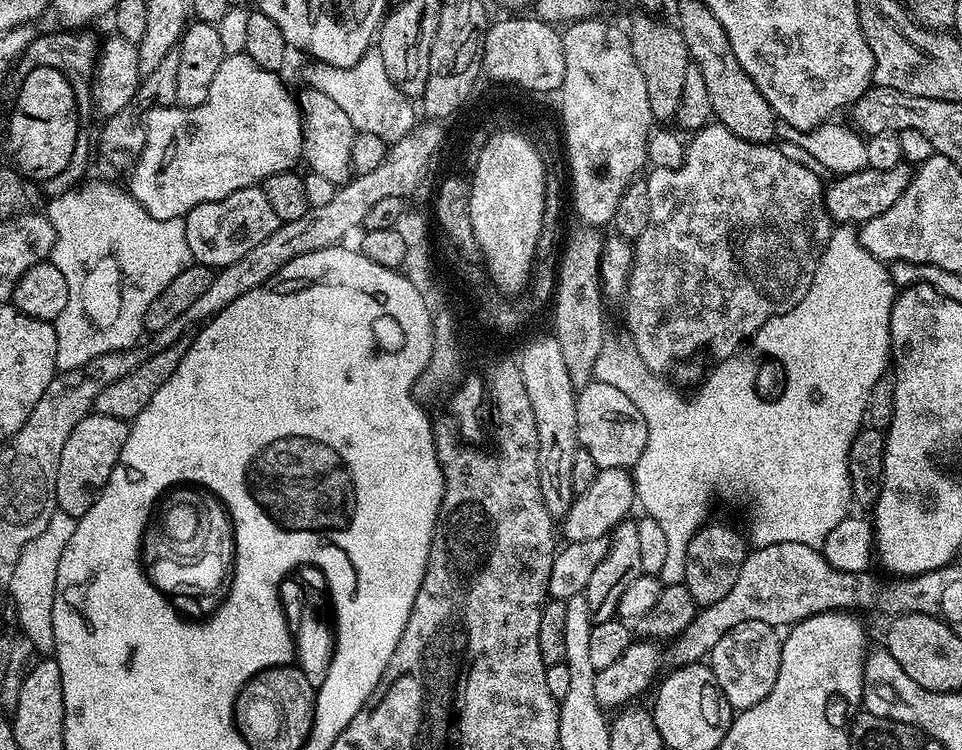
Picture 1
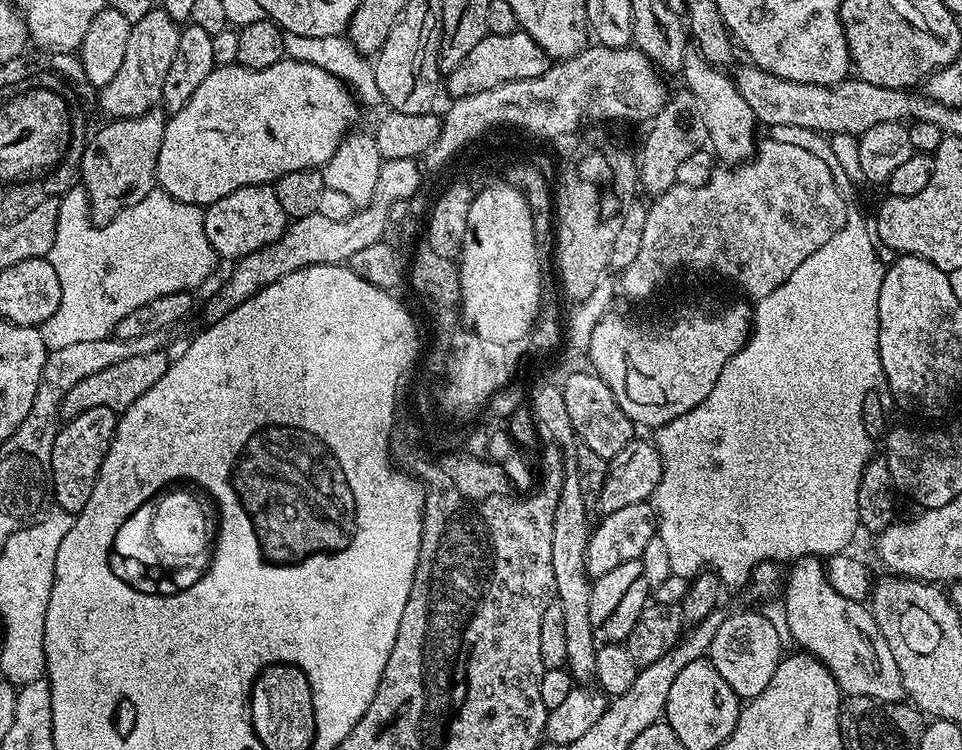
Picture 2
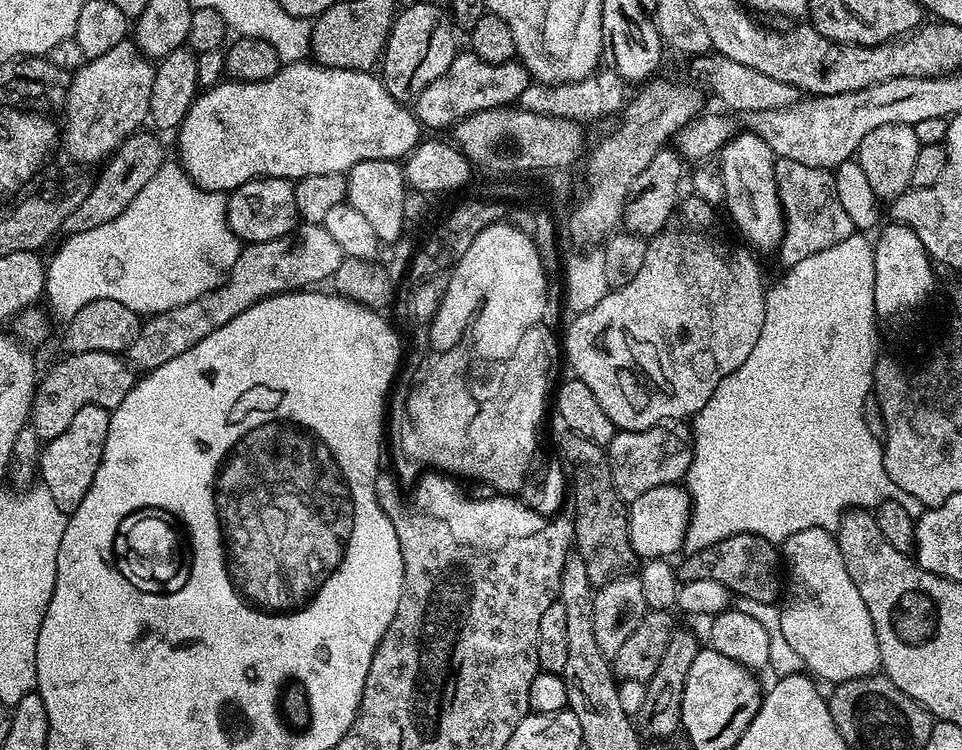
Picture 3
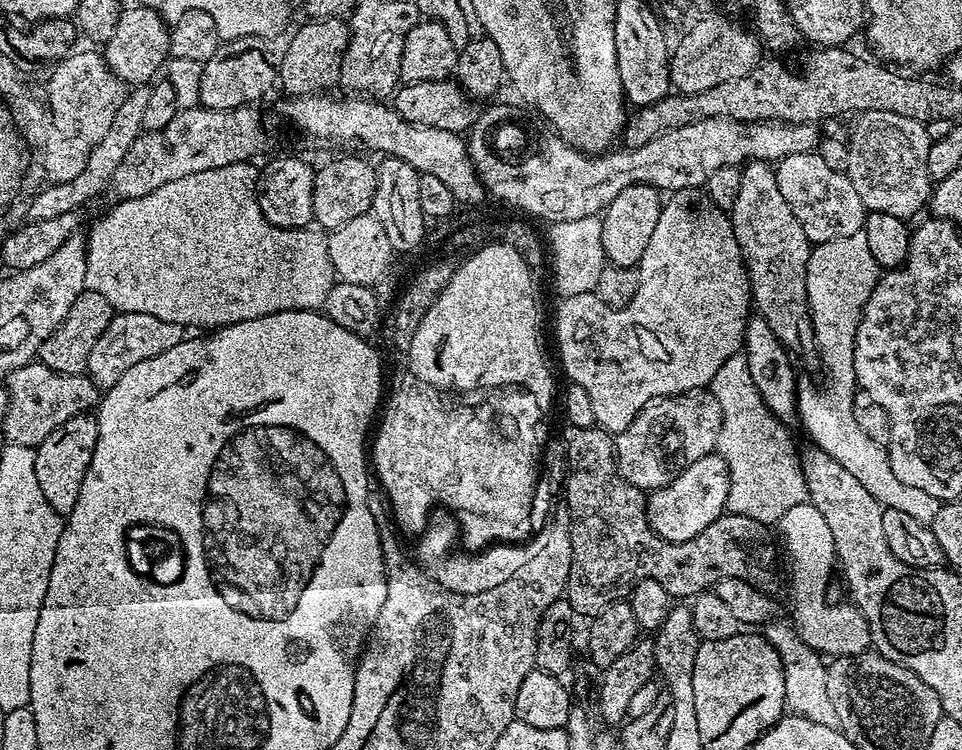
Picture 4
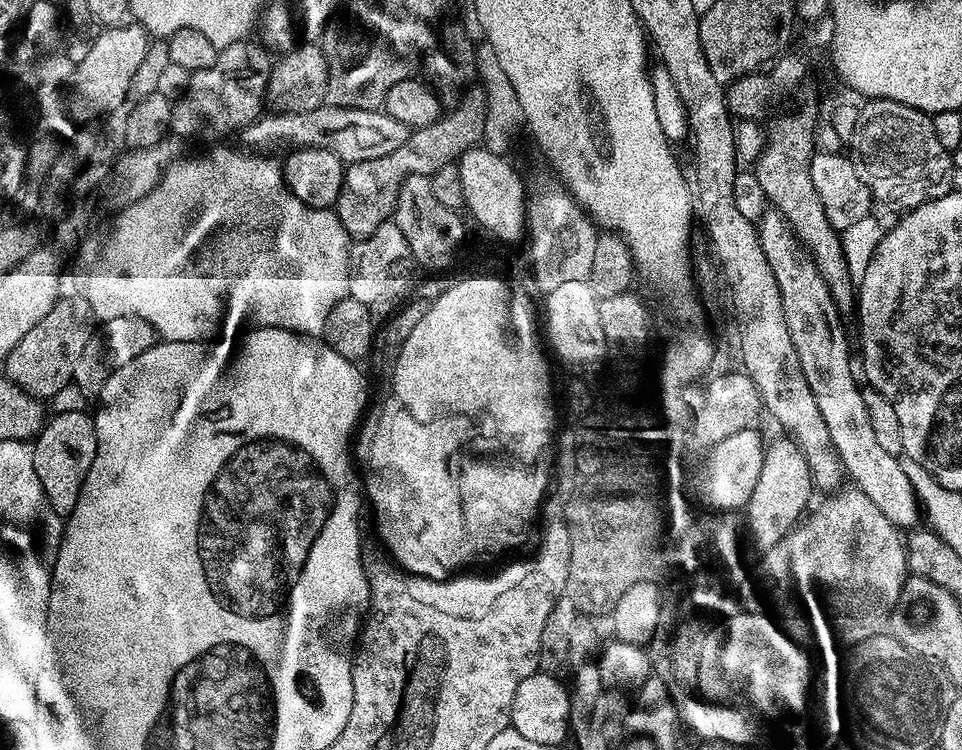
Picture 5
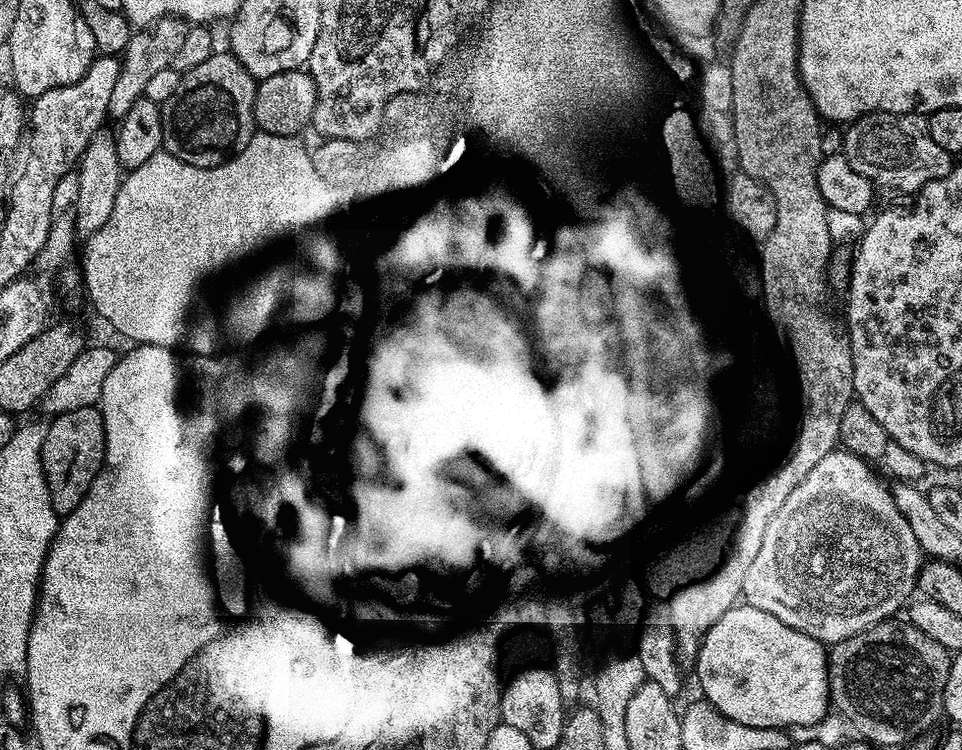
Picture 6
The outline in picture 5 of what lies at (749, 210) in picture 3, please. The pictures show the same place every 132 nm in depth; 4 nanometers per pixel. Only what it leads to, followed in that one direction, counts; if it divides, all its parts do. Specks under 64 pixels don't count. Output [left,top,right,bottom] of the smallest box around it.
[758,210,922,530]

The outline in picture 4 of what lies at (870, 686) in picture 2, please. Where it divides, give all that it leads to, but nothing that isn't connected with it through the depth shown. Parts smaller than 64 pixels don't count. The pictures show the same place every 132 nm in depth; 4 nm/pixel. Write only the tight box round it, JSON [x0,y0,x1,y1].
[778,502,872,658]

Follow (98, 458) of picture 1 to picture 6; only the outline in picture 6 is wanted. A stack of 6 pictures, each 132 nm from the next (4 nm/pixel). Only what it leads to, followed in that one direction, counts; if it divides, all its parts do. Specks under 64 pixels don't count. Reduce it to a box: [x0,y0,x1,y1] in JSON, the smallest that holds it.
[40,407,104,518]

